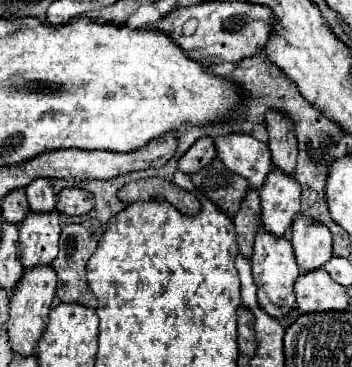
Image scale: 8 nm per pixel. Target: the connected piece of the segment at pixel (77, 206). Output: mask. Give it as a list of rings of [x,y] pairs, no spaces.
[[[63,188],[57,194],[57,210],[67,216],[81,216],[93,208],[93,196],[81,188]]]

